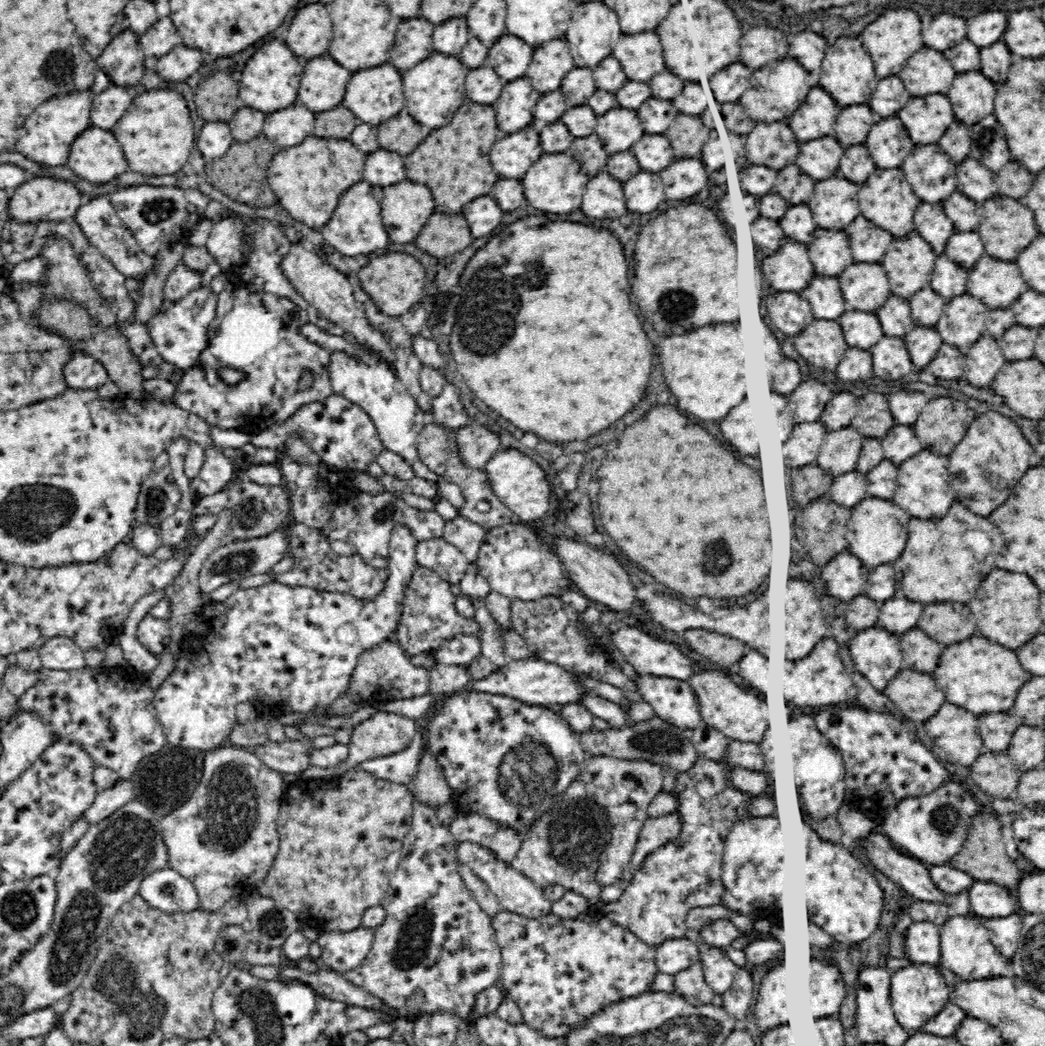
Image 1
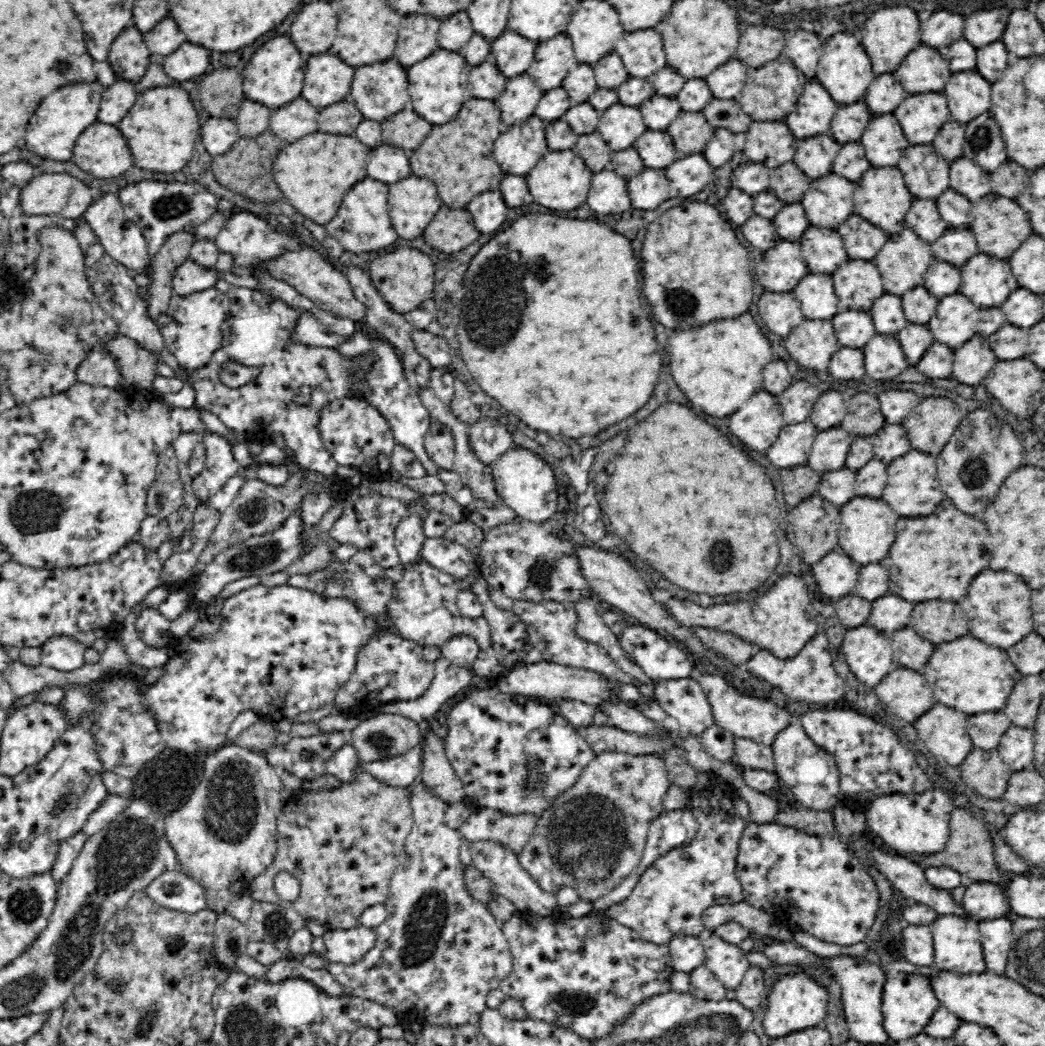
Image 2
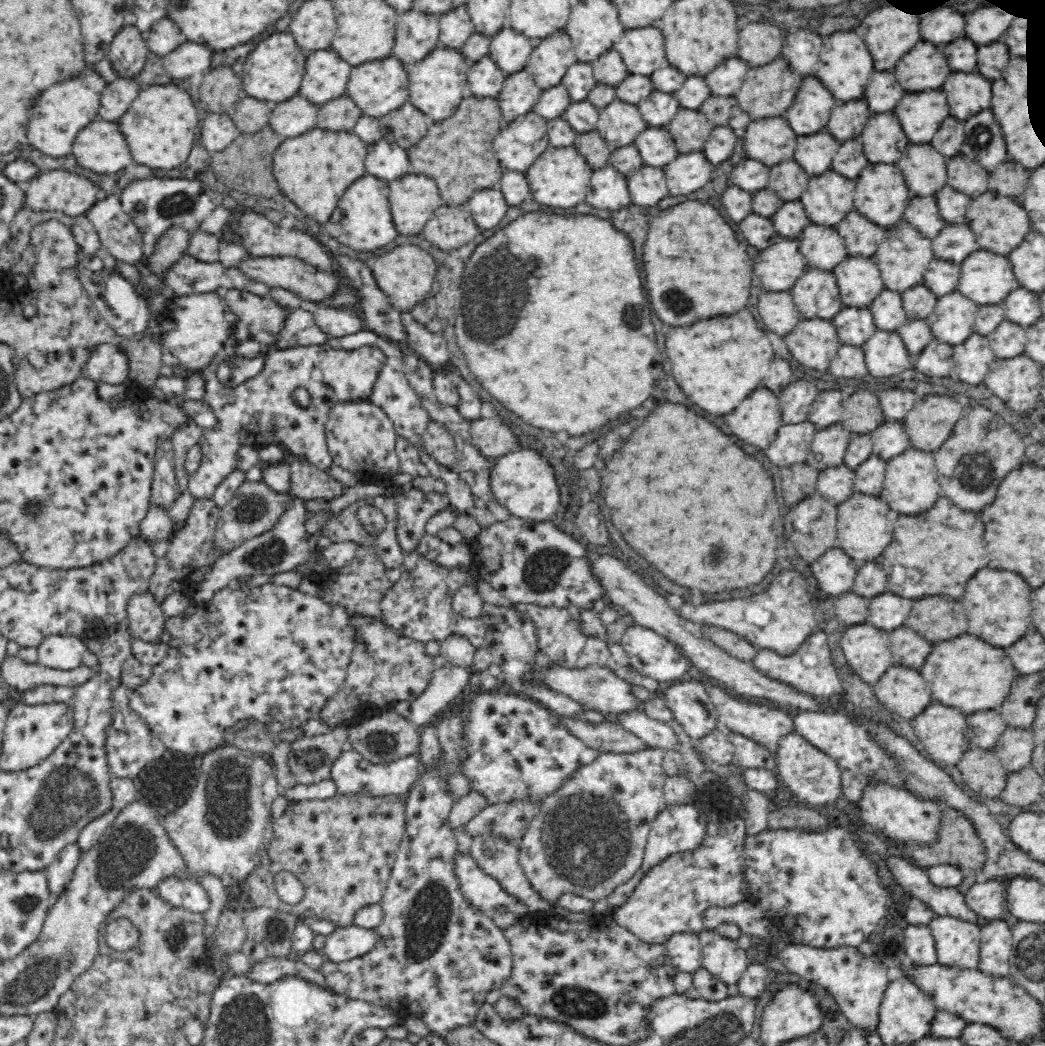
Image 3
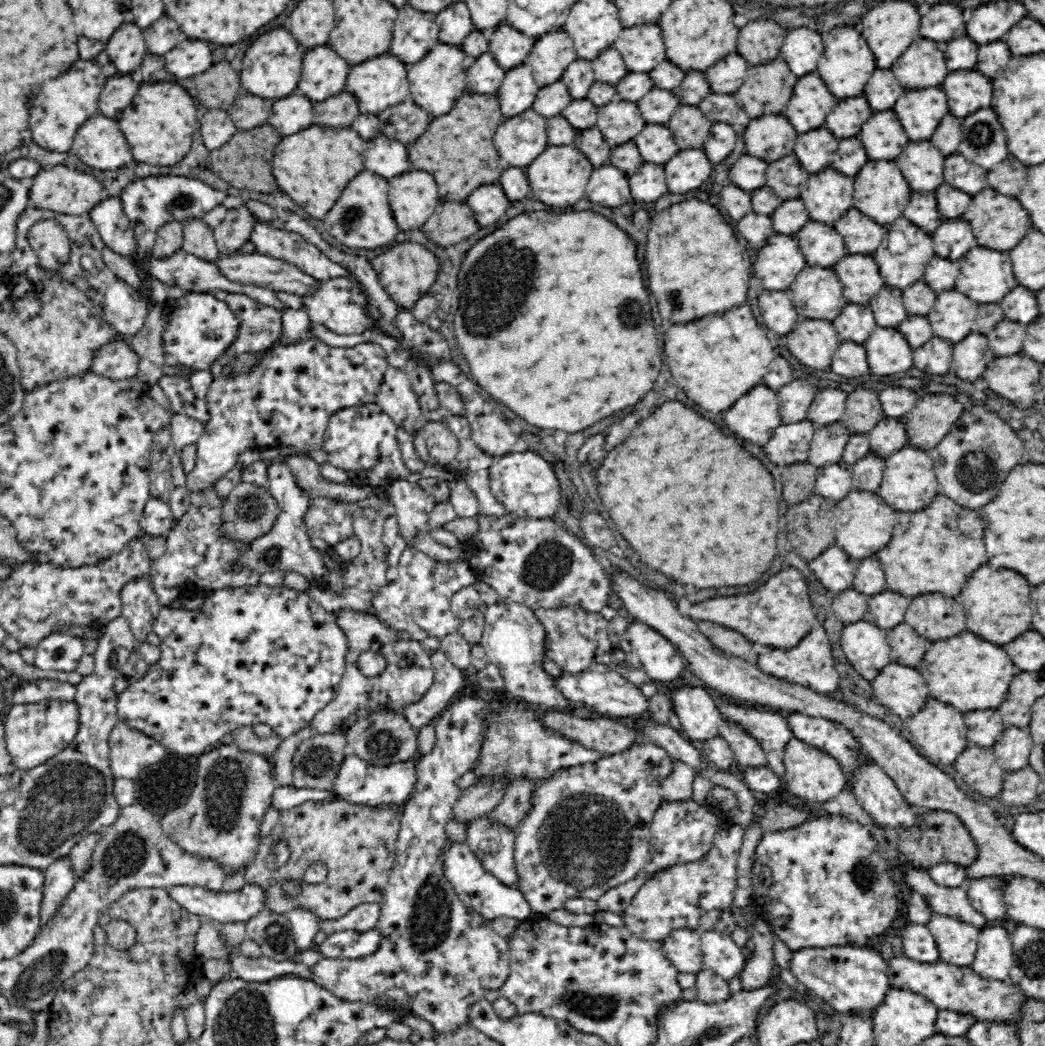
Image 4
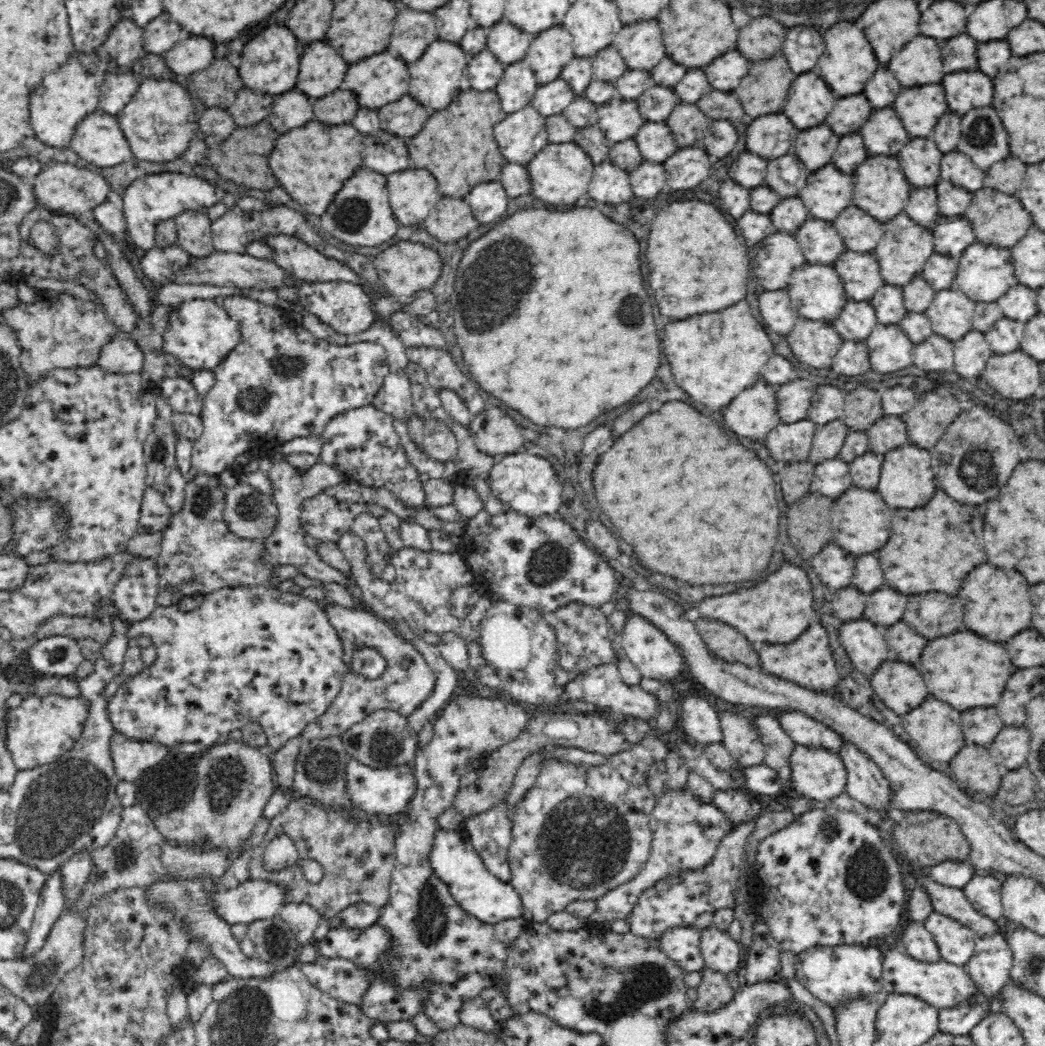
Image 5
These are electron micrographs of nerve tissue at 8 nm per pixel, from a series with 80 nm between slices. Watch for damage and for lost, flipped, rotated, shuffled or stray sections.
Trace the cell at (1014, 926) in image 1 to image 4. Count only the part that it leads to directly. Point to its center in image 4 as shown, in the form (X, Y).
(995, 959)

